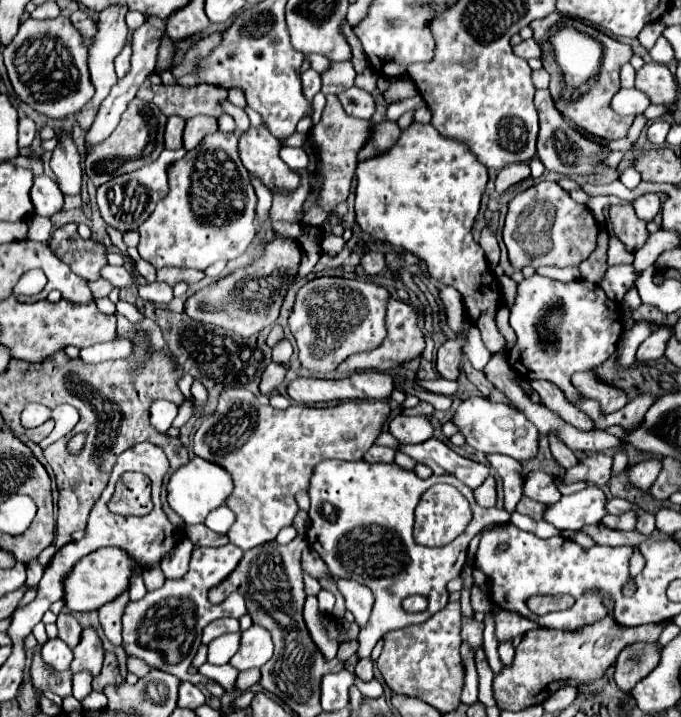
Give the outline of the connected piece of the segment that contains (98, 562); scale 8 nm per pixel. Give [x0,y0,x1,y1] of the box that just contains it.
[64,547,138,611]

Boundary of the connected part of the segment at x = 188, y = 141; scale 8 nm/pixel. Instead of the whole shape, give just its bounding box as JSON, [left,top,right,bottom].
[184,115,218,149]

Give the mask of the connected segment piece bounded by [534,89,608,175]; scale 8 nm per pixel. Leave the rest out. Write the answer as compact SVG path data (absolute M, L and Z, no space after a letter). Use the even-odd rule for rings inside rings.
M536 89L534 105L536 105L538 117L540 117L538 157L540 157L540 161L544 163L544 167L550 169L550 171L572 173L572 175L592 173L592 171L596 169L596 165L600 165L600 161L606 157L608 151L604 151L600 159L592 159L592 157L590 157L594 151L600 151L600 145L598 145L598 143L592 143L592 141L588 141L588 139L584 139L576 129L570 127L570 123L568 123L560 113L556 113L556 107L554 107L554 101L552 101L548 89Z

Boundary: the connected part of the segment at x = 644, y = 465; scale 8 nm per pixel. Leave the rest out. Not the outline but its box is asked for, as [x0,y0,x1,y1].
[626,457,662,491]

